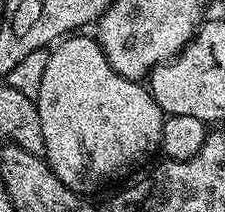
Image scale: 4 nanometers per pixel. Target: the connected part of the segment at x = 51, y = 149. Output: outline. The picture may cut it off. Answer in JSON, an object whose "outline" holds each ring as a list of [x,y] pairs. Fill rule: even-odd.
{"outline":[[[81,36],[64,38],[50,52],[36,103],[41,120],[41,133],[45,140],[44,158],[53,169],[54,175],[67,188],[87,195],[89,191],[127,174],[154,150],[160,148],[165,116],[146,86],[136,80],[121,77],[109,65],[98,40],[92,36]]]}

